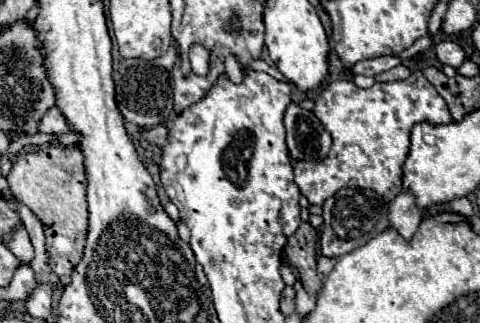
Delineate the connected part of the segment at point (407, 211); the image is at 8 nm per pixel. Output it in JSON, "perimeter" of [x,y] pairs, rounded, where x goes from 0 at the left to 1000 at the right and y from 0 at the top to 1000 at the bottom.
{"perimeter":[[[838,588],[813,625],[813,700],[825,706],[846,743],[854,743],[871,712],[875,687],[879,687],[879,650],[867,638],[863,601],[854,588]]]}

